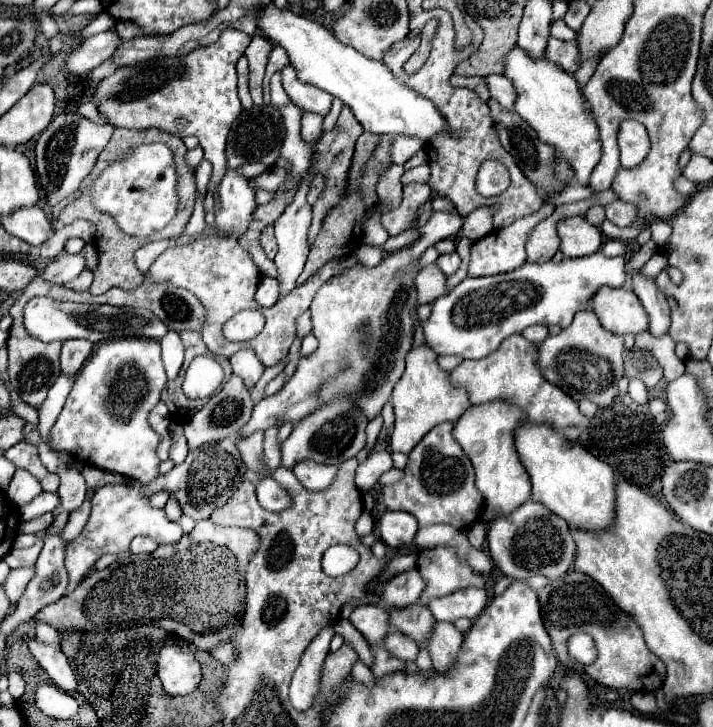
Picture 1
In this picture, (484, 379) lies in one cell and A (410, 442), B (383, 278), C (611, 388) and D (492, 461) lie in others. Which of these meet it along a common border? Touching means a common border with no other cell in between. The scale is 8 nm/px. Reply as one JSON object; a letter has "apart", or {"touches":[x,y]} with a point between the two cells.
{"A":{"touches":[459,387]},"B":"apart","C":{"touches":[549,381]},"D":{"touches":[504,401]}}

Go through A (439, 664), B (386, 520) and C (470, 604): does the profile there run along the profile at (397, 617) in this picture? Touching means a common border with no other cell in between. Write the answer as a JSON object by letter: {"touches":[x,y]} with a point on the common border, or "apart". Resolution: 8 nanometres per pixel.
{"A":{"touches":[428,634]},"B":"apart","C":{"touches":[431,613]}}

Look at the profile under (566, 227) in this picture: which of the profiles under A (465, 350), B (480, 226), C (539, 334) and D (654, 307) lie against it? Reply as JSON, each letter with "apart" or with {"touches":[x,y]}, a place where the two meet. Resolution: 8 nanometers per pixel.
{"A":{"touches":[582,256]},"B":"apart","C":"apart","D":"apart"}

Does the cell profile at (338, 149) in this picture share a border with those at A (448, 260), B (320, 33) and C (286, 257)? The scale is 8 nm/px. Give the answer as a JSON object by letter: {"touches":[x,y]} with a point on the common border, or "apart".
{"A":"apart","B":{"touches":[354,116]},"C":{"touches":[310,226]}}

